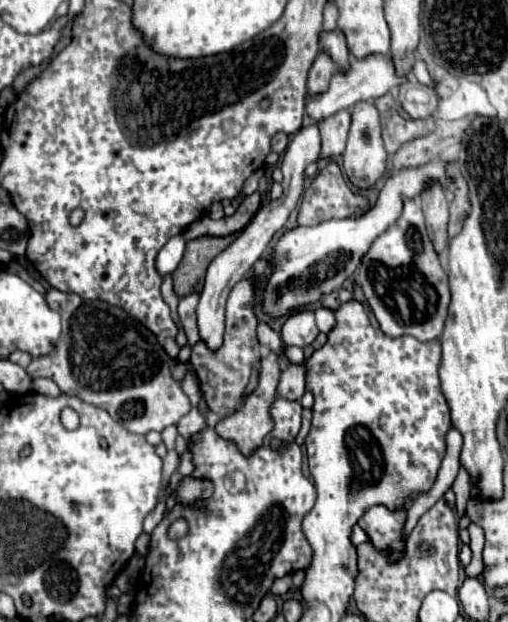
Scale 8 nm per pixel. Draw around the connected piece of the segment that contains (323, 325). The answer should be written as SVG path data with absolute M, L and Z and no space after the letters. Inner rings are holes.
M319 308L315 314L317 314L317 326L319 326L319 330L327 334L333 328L333 312L325 310L325 308Z

